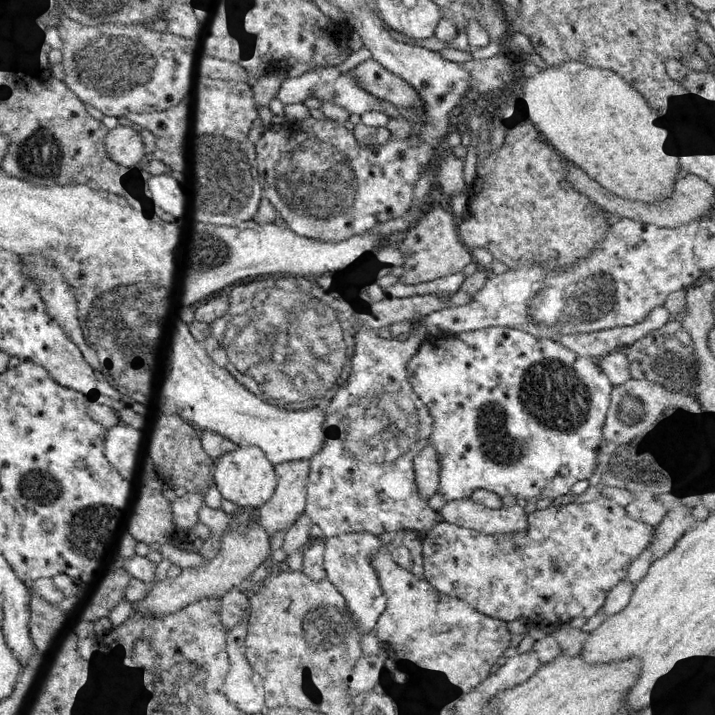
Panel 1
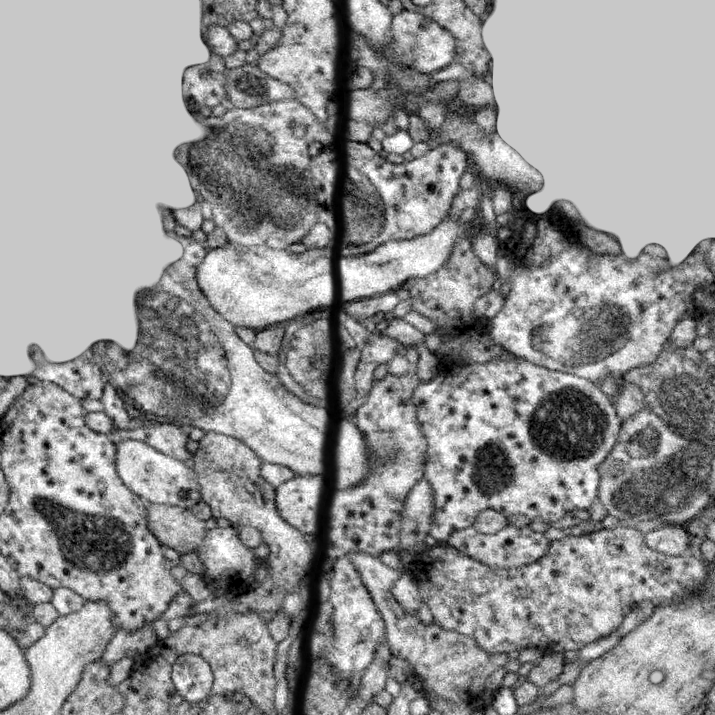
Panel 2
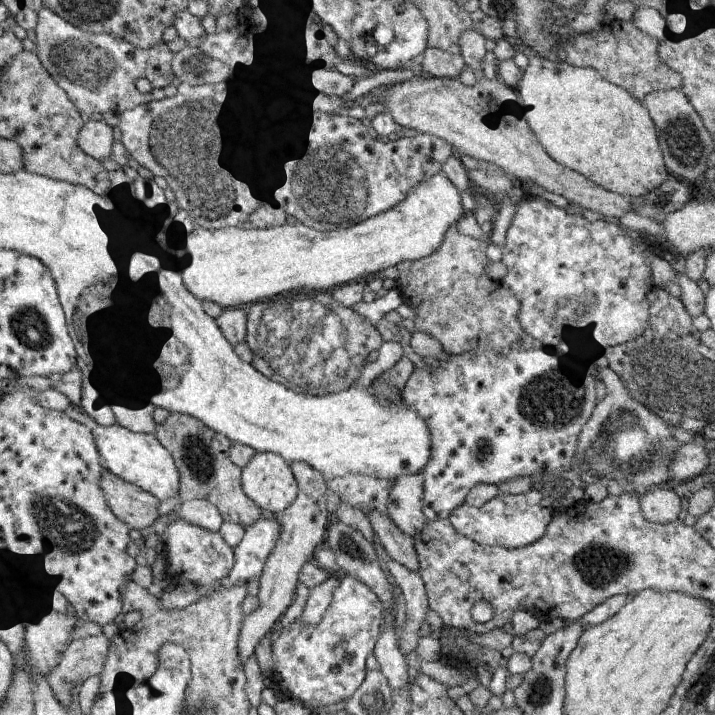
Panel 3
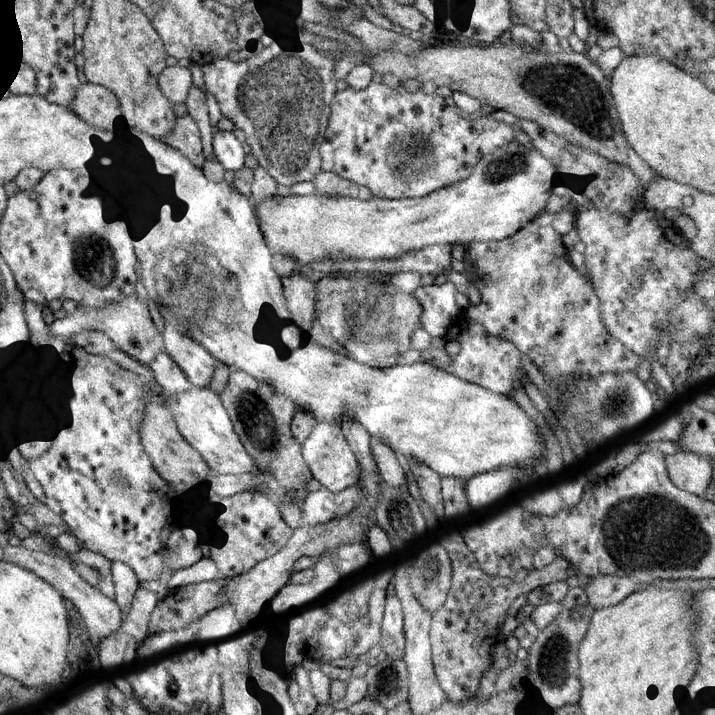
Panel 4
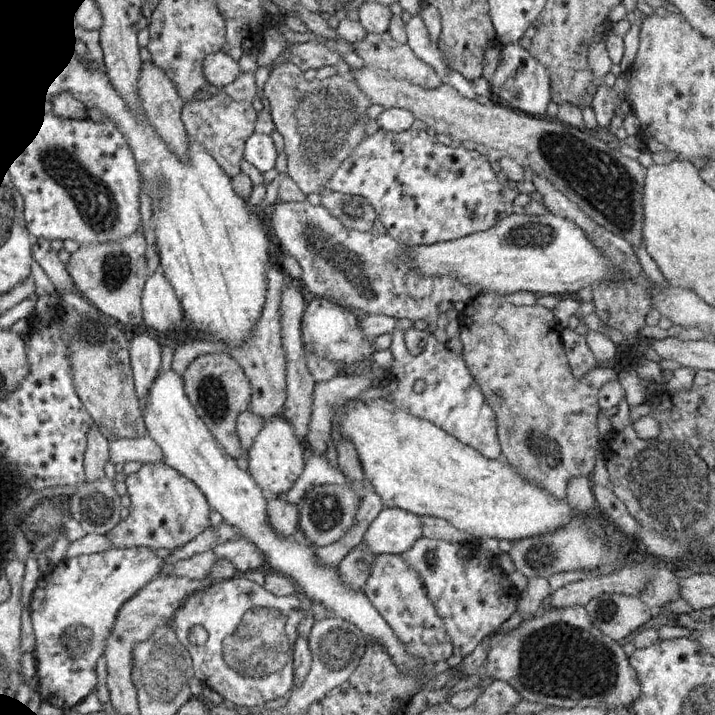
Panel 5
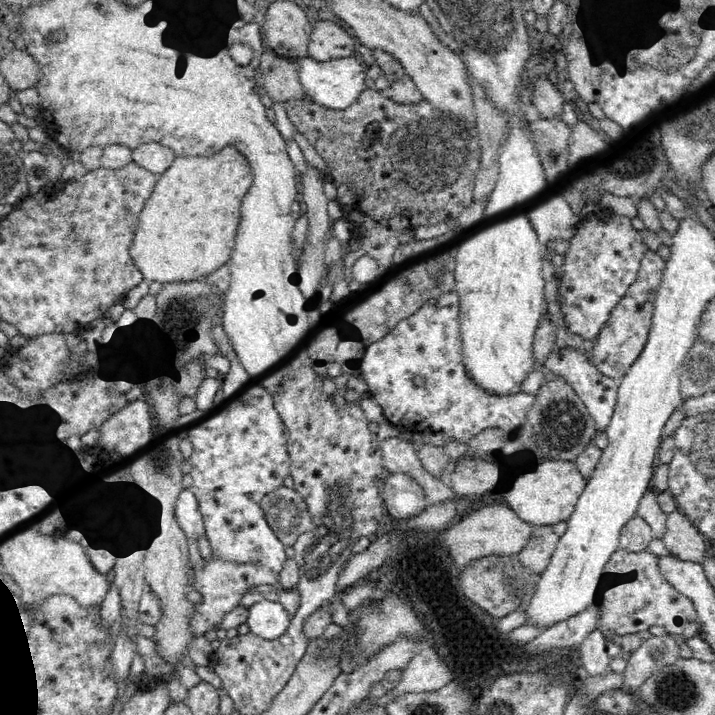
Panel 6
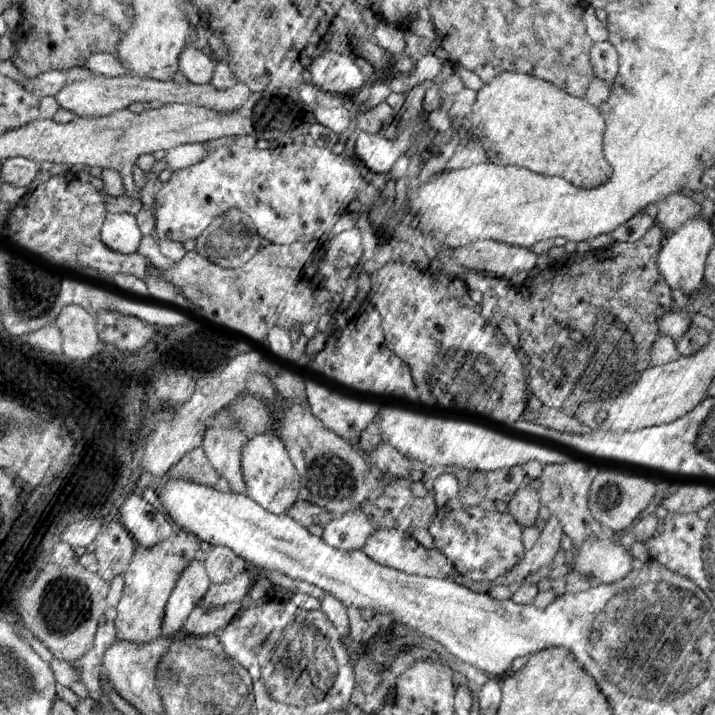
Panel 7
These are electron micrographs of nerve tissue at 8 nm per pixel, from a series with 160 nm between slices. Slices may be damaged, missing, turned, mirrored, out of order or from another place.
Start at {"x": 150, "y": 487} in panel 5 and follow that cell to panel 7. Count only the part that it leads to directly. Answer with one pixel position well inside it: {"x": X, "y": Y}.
{"x": 150, "y": 581}

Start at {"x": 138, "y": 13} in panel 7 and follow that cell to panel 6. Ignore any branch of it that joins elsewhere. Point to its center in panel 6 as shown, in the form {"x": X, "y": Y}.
{"x": 40, "y": 563}

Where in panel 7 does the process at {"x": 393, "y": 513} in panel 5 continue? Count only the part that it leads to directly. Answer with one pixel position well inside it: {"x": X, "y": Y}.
{"x": 350, "y": 532}

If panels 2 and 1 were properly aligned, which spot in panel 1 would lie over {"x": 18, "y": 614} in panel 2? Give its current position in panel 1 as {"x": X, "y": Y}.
{"x": 15, "y": 606}

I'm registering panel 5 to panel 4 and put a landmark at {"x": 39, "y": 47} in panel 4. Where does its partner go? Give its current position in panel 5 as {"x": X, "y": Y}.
{"x": 108, "y": 2}

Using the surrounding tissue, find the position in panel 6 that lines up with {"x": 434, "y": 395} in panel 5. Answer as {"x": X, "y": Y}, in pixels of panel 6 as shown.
{"x": 425, "y": 364}

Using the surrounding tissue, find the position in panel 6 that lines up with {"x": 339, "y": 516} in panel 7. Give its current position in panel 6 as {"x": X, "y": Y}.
{"x": 588, "y": 414}

